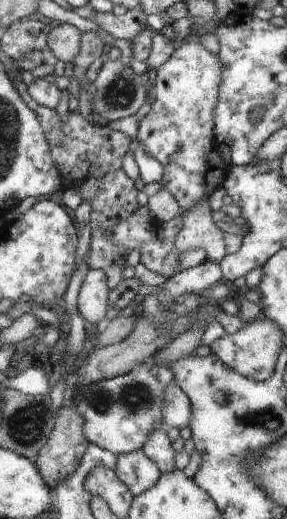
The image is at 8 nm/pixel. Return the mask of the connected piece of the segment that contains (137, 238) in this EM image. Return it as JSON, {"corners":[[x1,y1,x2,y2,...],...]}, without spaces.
{"corners":[[148,205,139,207,127,219,120,221,112,232,108,234,108,238,123,246,128,251,138,249,141,253,140,262,159,275,171,277,180,271,195,267,203,263,205,258,205,251,199,248,199,251,182,252,176,248,175,241,178,233,183,229,185,223,182,221,182,213,180,217,174,218,170,221,157,221,149,213]]}

